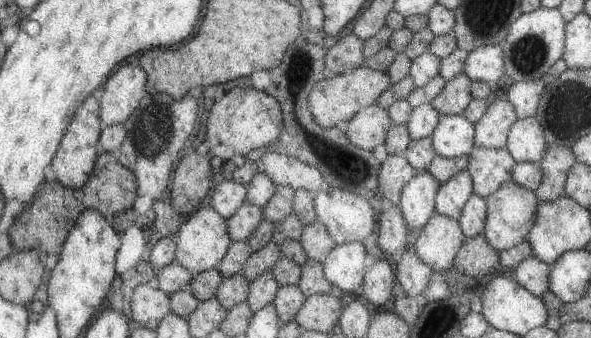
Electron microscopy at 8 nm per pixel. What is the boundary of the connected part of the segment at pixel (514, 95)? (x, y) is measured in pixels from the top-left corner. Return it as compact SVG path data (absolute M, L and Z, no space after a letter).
M541 79L517 81L504 91L502 97L511 103L517 119L533 117L543 94L544 82Z

